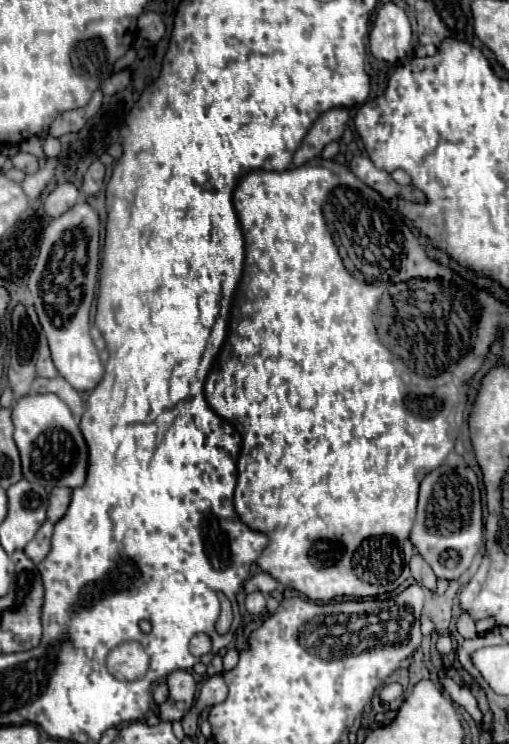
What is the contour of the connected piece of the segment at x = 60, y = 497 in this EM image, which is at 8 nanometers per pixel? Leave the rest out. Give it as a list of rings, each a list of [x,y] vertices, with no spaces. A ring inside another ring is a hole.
[[[54,488],[50,492],[50,504],[48,504],[48,520],[52,524],[56,524],[68,510],[70,506],[70,488]]]

